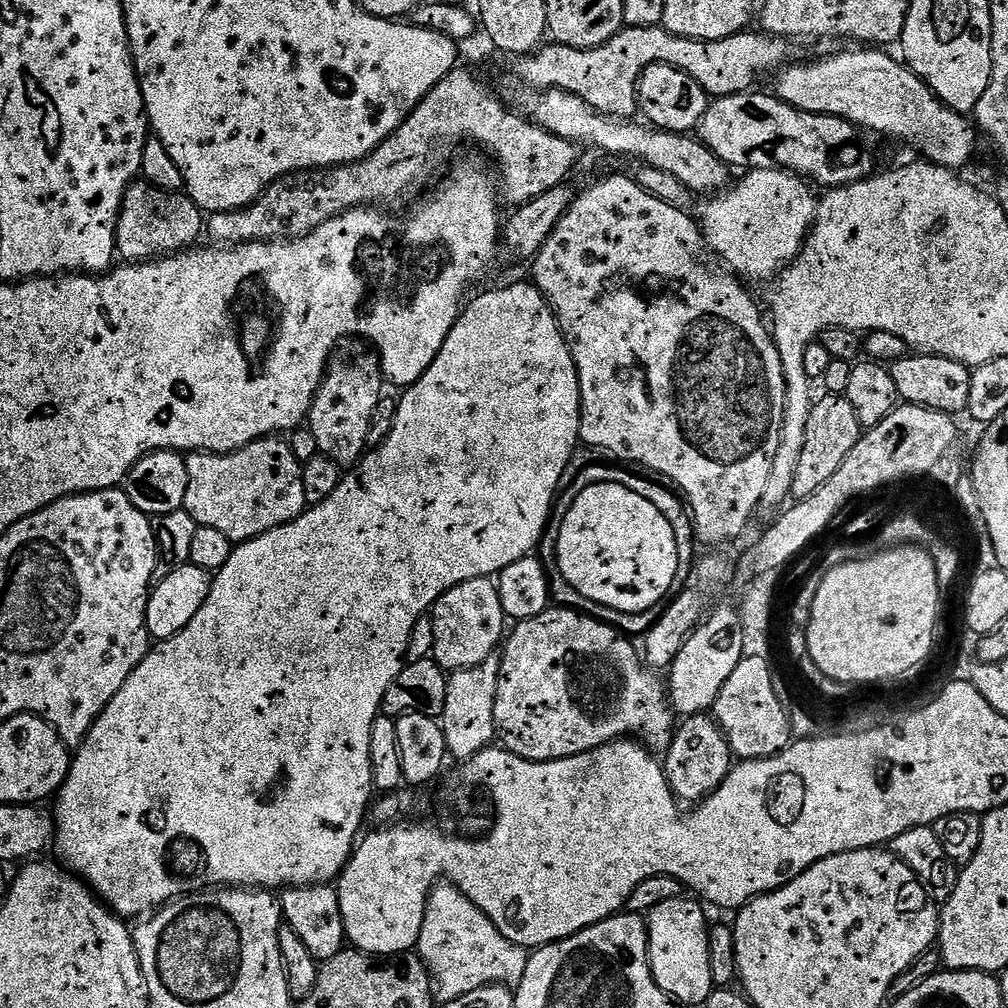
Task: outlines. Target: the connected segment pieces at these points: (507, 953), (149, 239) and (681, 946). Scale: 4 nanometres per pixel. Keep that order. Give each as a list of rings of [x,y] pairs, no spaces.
[[[441,882],[428,895],[418,955],[434,981],[435,999],[443,1002],[462,998],[462,994],[470,994],[470,990],[487,984],[519,984],[522,974],[526,974],[530,952],[505,938],[498,926],[462,895],[455,884]]]
[[[133,182],[126,190],[124,201],[116,223],[116,250],[124,262],[143,262],[171,256],[173,252],[183,252],[195,245],[206,228],[206,216],[183,191],[164,192],[147,182]]]
[[[683,895],[672,897],[669,901],[658,903],[647,913],[648,961],[654,982],[677,1005],[704,1006],[714,991],[710,974],[710,950],[713,945],[710,943],[708,920],[704,917],[705,905],[696,898],[686,899]]]

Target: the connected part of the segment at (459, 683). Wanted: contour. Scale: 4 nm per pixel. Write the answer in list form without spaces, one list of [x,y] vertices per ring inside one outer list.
[[[496,654],[488,656],[478,666],[451,673],[448,676],[442,727],[448,747],[448,756],[451,759],[467,762],[470,758],[474,758],[474,754],[489,747],[497,739],[494,702],[498,694],[499,677],[500,656]]]

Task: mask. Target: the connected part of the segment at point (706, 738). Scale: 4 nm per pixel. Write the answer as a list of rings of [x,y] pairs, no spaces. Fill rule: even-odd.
[[[708,714],[687,717],[685,724],[675,729],[672,742],[663,757],[664,777],[672,787],[672,794],[684,806],[696,806],[720,788],[720,783],[732,771],[734,757],[728,739],[715,719]]]

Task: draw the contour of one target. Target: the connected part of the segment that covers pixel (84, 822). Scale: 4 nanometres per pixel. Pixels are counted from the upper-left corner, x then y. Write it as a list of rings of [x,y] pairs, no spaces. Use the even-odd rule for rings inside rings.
[[[527,283],[508,284],[505,288],[496,288],[493,292],[484,292],[472,305],[469,303],[461,311],[458,323],[450,330],[450,334],[446,338],[442,350],[434,358],[434,362],[424,371],[422,378],[418,378],[415,384],[405,391],[408,393],[402,398],[399,397],[396,405],[394,426],[390,430],[388,437],[380,443],[379,448],[360,457],[355,467],[349,471],[353,472],[349,476],[347,473],[341,479],[338,490],[334,490],[334,494],[330,494],[330,498],[326,498],[320,504],[311,505],[296,520],[286,522],[266,534],[254,537],[252,540],[237,543],[232,549],[226,566],[222,566],[220,571],[213,575],[210,594],[206,598],[206,602],[202,602],[202,610],[198,610],[198,614],[194,614],[194,618],[190,618],[190,622],[182,631],[174,634],[169,640],[159,641],[155,647],[147,652],[140,665],[130,674],[130,678],[126,678],[122,690],[118,690],[118,694],[114,694],[114,698],[110,698],[106,710],[102,710],[102,714],[94,722],[94,726],[88,731],[79,748],[75,749],[68,766],[68,777],[64,780],[64,784],[60,787],[59,793],[54,800],[54,803],[56,803],[54,823],[57,831],[54,840],[58,848],[60,844],[60,852],[64,855],[63,867],[81,877],[89,889],[103,903],[107,904],[117,916],[121,918],[129,918],[128,916],[144,918],[163,908],[165,904],[177,899],[177,897],[221,886],[239,886],[245,890],[277,890],[276,888],[287,890],[289,888],[328,886],[339,877],[340,873],[348,865],[348,860],[358,843],[358,837],[361,835],[360,827],[364,824],[364,815],[370,812],[370,805],[373,803],[372,796],[374,797],[372,767],[370,766],[370,730],[374,726],[377,716],[381,715],[386,690],[390,690],[394,678],[398,678],[398,674],[404,669],[404,665],[408,660],[410,634],[414,632],[414,626],[431,609],[432,605],[438,602],[438,598],[442,598],[442,594],[446,594],[446,590],[450,590],[467,580],[483,580],[495,577],[503,568],[529,555],[533,551],[532,547],[537,547],[540,544],[540,535],[544,533],[548,515],[552,513],[552,501],[555,500],[557,491],[569,471],[568,463],[571,462],[572,455],[576,452],[576,444],[581,443],[580,383],[576,373],[576,363],[572,357],[572,352],[568,349],[568,344],[564,341],[564,335],[560,333],[560,327],[556,325],[556,316],[552,313],[552,307],[544,301],[544,296],[536,289],[535,283]]]

